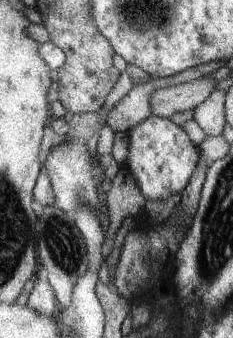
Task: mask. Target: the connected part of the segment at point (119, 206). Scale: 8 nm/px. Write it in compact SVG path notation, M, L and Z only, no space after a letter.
M120 168L114 178L111 180L109 185L107 186L107 189L105 190L106 198L105 198L105 205L107 208L107 213L109 216L109 225L106 233L104 234L104 240L102 244L104 243L105 240L114 240L116 236L116 232L120 228L121 221L123 220L124 217L134 215L140 215L143 213L144 209L144 204L145 204L145 199L141 196L141 193L139 192L139 189L135 185L135 181L131 178L131 174L126 172L125 168Z

